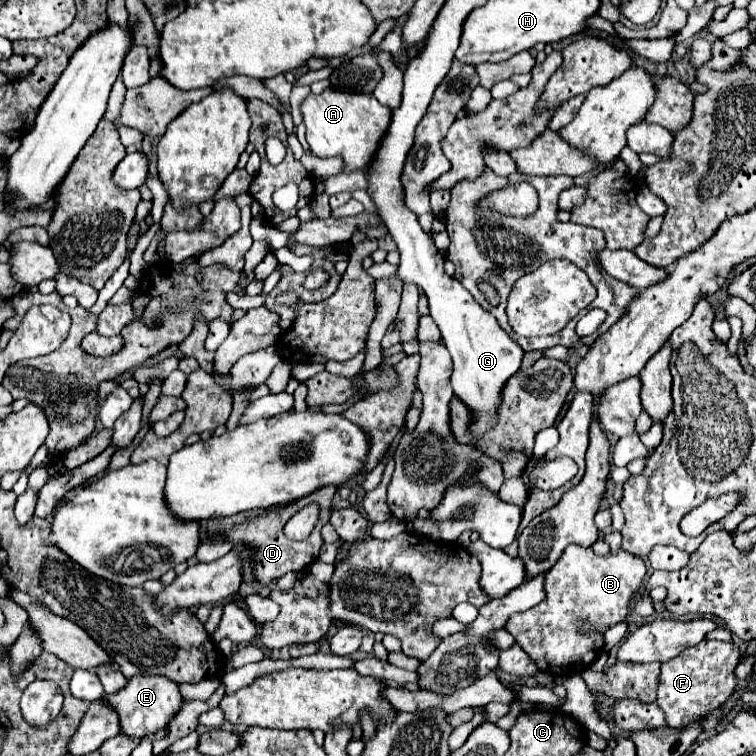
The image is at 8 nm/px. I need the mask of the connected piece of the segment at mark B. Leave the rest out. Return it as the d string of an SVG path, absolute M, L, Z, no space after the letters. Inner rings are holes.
M572 543L564 549L564 555L558 559L558 563L546 573L546 599L524 613L512 615L506 623L506 631L516 639L516 643L520 647L524 647L524 651L538 665L540 671L544 671L548 675L582 673L600 655L600 651L604 647L602 633L608 627L626 619L628 603L642 589L644 577L646 577L646 565L644 565L642 557L636 557L628 551L620 551L618 555L608 553L604 557L598 557L598 555L594 555L594 551L590 547L580 547L580 545ZM580 621L588 621L596 629L594 635L582 635Z

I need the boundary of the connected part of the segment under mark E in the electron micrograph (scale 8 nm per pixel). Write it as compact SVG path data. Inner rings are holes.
M134 675L122 691L118 691L116 695L104 695L104 699L112 707L116 707L116 711L120 711L122 733L126 733L130 737L138 737L138 739L150 737L154 733L166 729L184 705L178 683L164 679L164 677L156 677L156 675Z

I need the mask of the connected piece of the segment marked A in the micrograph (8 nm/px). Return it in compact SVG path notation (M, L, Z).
M326 89L320 95L308 95L302 103L302 115L304 115L304 125L306 125L306 141L308 141L310 149L318 157L324 157L324 159L340 155L344 159L342 173L354 173L354 171L368 173L370 171L374 155L380 149L380 143L382 143L382 139L390 127L390 119L392 119L392 111L388 107L380 105L374 95L352 95L352 93L332 91L332 89Z

